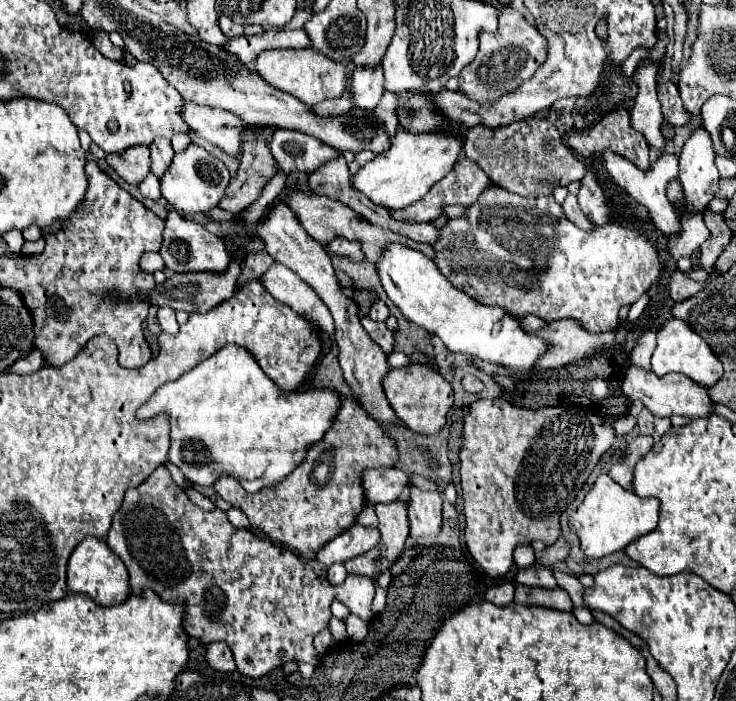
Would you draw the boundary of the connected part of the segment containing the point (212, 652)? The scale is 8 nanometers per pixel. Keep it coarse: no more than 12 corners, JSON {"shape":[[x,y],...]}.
{"shape":[[223,642],[207,646],[205,662],[217,672],[233,672],[231,650]]}

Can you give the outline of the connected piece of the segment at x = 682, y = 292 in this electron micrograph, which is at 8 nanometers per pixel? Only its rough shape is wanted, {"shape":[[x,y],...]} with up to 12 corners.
{"shape":[[673,272],[669,296],[683,302],[705,284],[693,282],[683,272]]}

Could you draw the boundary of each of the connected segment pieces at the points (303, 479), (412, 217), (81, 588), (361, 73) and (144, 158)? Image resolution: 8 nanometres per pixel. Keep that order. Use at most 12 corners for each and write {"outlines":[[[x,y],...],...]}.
{"outlines":[[[353,398],[279,484],[215,490],[311,560],[355,524],[395,442]],[[469,158],[421,202],[393,212],[405,222],[431,222],[439,206],[473,204],[491,180]],[[85,538],[67,566],[71,592],[99,606],[131,594],[125,564]],[[381,66],[355,70],[351,98],[357,110],[375,110],[383,96]],[[131,146],[105,162],[131,186],[149,174],[149,148]]]}

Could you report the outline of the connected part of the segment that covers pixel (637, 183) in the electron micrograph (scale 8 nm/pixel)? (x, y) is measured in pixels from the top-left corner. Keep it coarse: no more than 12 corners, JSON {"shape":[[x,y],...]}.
{"shape":[[605,152],[605,170],[619,188],[649,210],[665,236],[681,220],[665,196],[679,174],[677,156],[663,152],[649,170]]}

